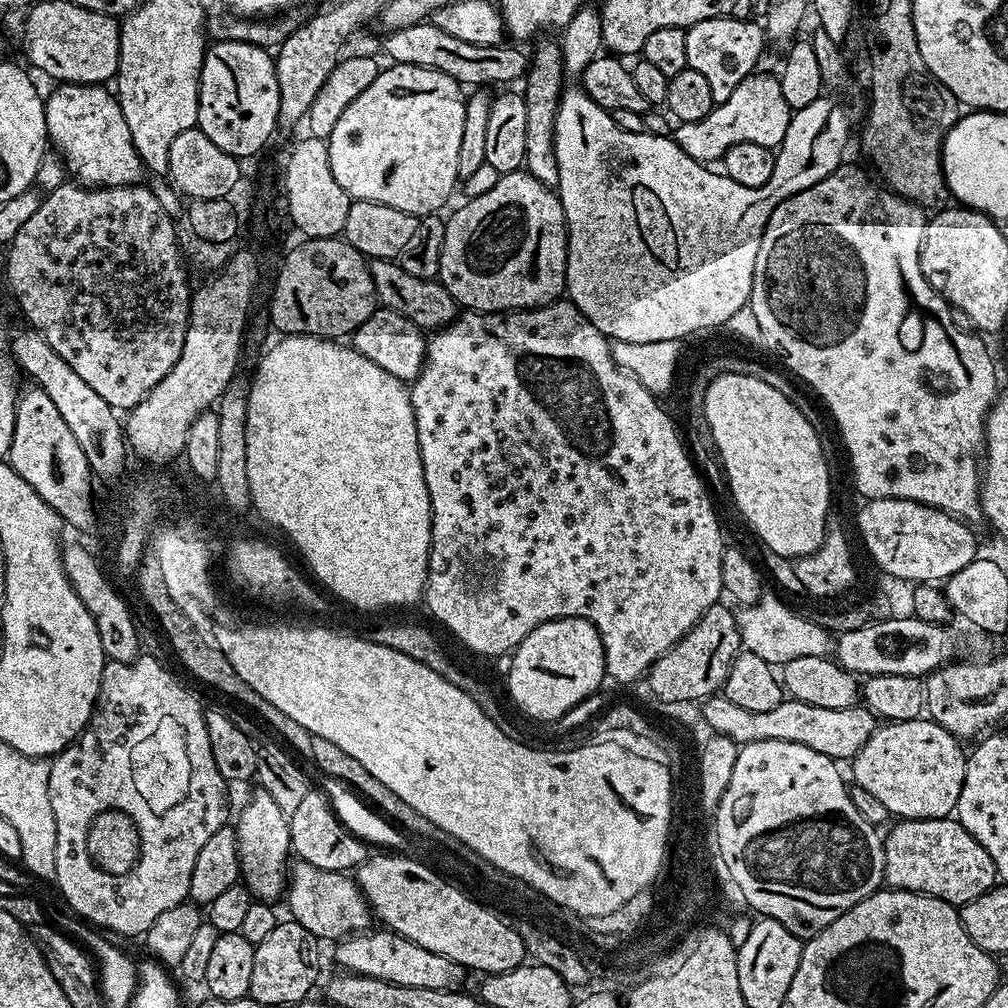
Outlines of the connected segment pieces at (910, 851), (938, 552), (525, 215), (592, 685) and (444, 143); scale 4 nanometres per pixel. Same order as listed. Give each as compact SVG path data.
M955 818L897 819L884 842L884 879L887 887L921 892L948 904L963 906L998 883L996 867L974 837Z
M868 500L860 508L856 524L873 562L896 580L943 582L978 556L973 525L913 500Z
M521 170L501 175L500 180L494 182L494 187L486 190L486 194L478 194L463 202L465 204L452 217L447 217L444 226L446 238L442 246L442 262L438 277L457 305L473 312L516 312L520 308L541 308L543 304L553 303L565 291L568 279L568 223L564 217L560 197L553 189L532 177L527 170Z
M563 616L538 626L511 653L510 659L512 669L508 672L508 688L512 691L512 700L532 720L563 721L566 713L574 706L597 695L601 691L600 683L606 680L602 638L589 620L577 616Z
M409 64L385 67L378 78L346 106L342 118L338 118L338 126L328 135L330 170L334 170L338 186L342 186L352 200L382 202L417 218L439 213L452 191L455 188L457 191L461 179L458 154L466 117L465 101L466 92L461 84L438 70Z

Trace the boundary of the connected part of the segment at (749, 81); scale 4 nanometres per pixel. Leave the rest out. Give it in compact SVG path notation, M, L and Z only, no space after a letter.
M757 70L738 86L734 86L734 94L726 98L726 102L715 105L706 118L698 122L677 123L674 139L679 148L690 158L701 164L711 165L712 160L719 161L730 150L730 146L738 146L738 142L754 142L758 146L779 149L782 138L786 138L786 130L790 126L790 118L794 109L782 95L782 86L775 75L767 76L763 70Z

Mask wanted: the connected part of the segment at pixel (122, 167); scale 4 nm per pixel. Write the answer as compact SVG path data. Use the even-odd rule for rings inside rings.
M61 83L58 91L48 94L45 99L44 113L51 145L65 160L69 173L83 187L117 188L120 185L132 185L143 181L144 167L141 158L134 149L130 128L122 114L119 100L103 85Z

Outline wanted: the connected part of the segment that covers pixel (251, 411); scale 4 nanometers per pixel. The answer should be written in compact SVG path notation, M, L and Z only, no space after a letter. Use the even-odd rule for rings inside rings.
M313 336L311 338L280 338L280 341L265 354L260 360L260 365L256 368L256 377L251 377L248 390L248 414L246 420L246 471L250 477L250 494L252 495L251 507L256 508L256 512L268 524L273 524L276 528L281 528L290 539L296 543L298 551L304 555L306 563L312 567L312 572L337 596L340 600L345 600L348 604L353 604L356 608L396 608L399 604L412 604L415 600L421 599L424 590L424 579L428 577L428 551L432 545L432 507L430 506L430 494L426 490L426 478L422 470L422 454L418 450L418 426L414 422L414 406L412 405L412 394L409 385L405 381L394 378L394 374L386 374L382 366L374 366L370 358L364 358L358 354L347 343L336 338L325 338Z

